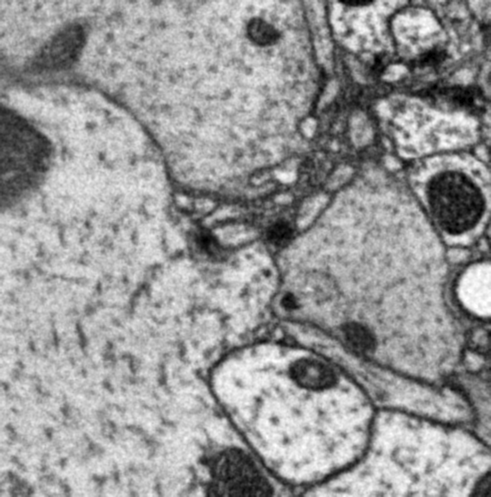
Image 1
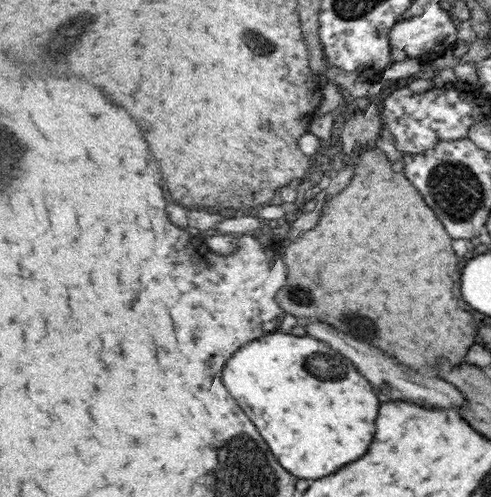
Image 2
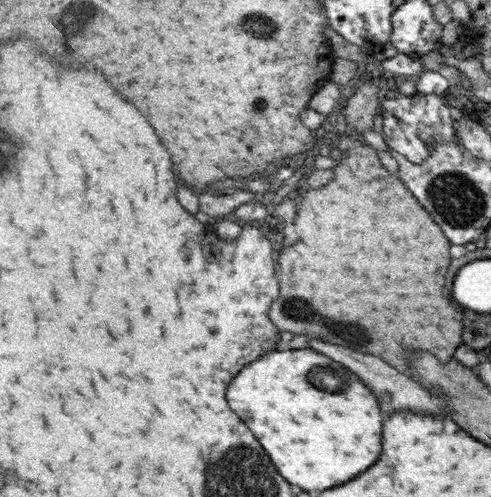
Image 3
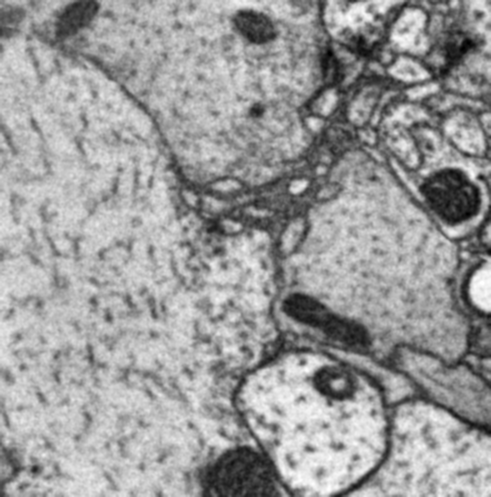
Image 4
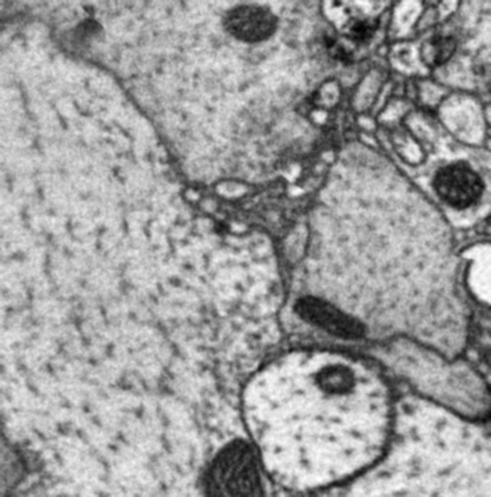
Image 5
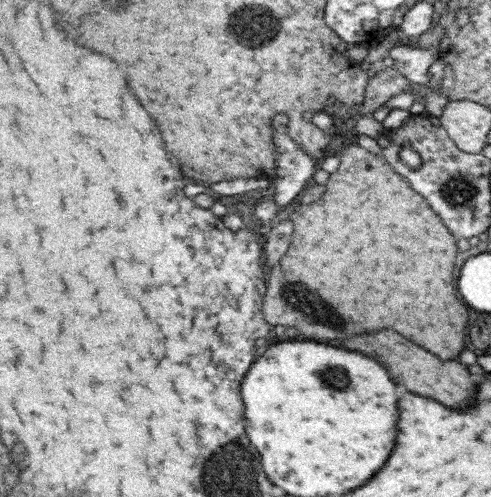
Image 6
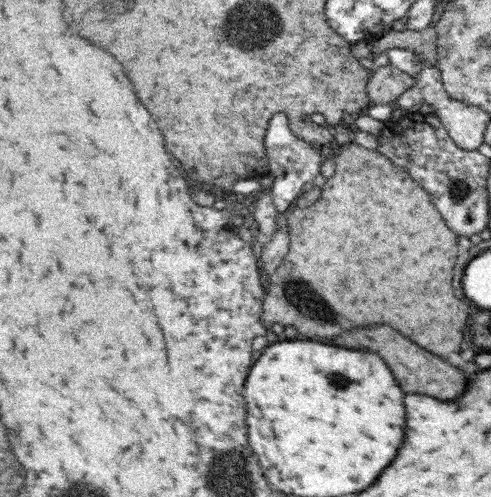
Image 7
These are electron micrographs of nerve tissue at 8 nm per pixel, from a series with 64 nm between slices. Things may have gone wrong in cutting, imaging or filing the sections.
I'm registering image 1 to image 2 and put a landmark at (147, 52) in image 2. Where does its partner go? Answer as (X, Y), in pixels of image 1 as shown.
(147, 55)

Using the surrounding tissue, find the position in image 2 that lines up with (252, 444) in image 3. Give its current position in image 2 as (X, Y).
(253, 433)

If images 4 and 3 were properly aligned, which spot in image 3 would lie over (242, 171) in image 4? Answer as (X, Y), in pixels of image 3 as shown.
(229, 159)

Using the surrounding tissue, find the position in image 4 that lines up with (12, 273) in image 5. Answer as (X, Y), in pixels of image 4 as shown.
(19, 268)

